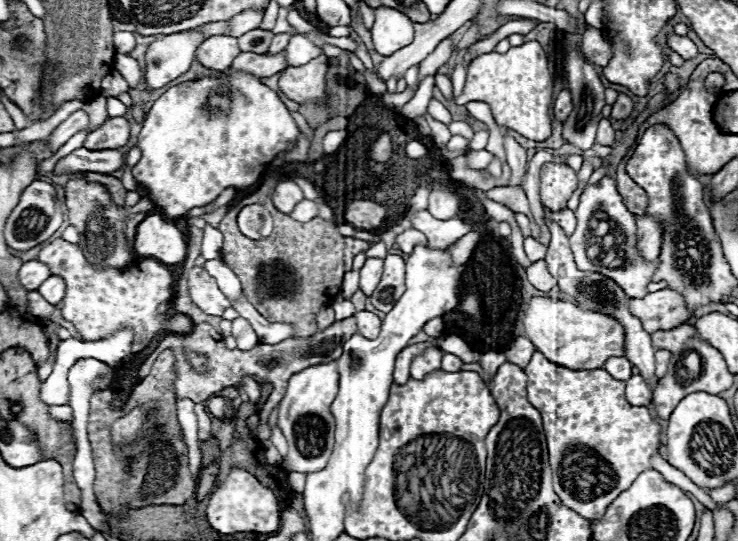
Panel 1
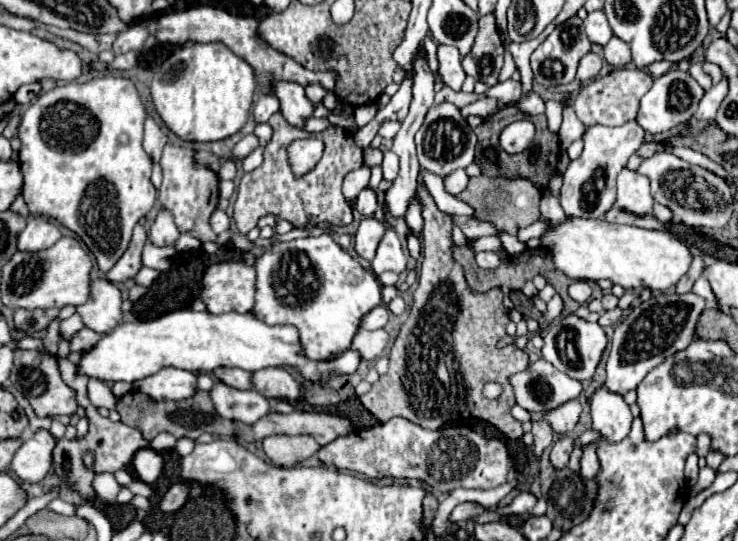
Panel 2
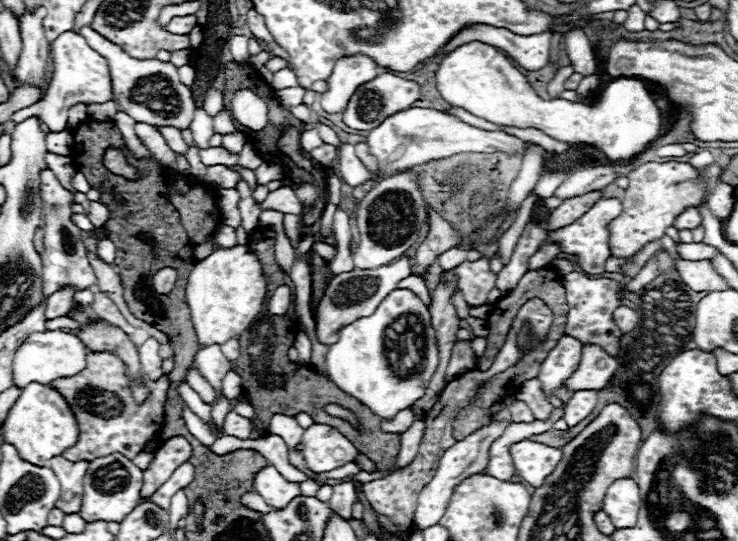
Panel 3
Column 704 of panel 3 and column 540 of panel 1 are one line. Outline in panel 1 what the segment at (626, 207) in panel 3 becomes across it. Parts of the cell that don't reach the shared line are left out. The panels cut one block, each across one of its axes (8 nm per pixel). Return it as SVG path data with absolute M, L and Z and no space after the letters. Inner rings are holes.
M546 162L540 170L540 198L550 210L564 210L568 198L578 188L576 172L566 164Z

